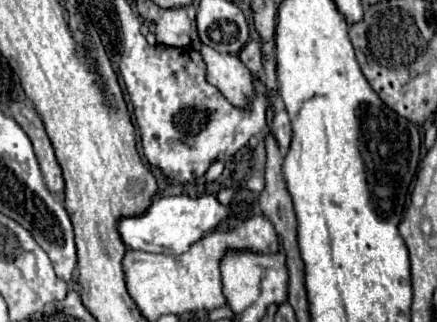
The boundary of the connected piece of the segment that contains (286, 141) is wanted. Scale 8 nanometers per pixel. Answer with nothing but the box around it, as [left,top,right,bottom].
[272,103,292,151]

